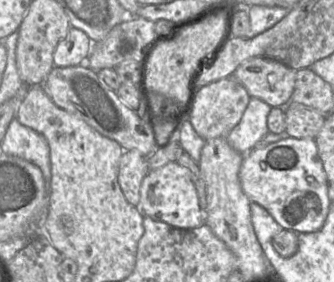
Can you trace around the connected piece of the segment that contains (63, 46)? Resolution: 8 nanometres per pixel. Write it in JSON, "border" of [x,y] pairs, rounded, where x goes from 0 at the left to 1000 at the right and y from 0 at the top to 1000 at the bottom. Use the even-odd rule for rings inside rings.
{"border":[[[210,96],[198,131],[177,145],[159,216],[171,238],[201,238],[243,227],[266,199],[278,145],[251,110]]]}

